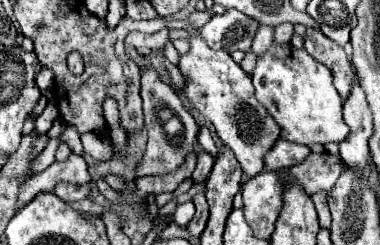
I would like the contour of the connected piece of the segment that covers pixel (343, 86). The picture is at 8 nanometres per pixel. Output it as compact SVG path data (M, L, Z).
M316 28L306 30L304 48L310 52L310 56L314 56L318 62L322 62L326 68L330 68L330 72L334 76L334 86L336 86L340 98L346 100L348 90L352 90L352 82L354 82L356 74L354 74L354 66L352 66L348 54L344 52L344 48L338 46L336 42L332 42L330 38L326 38Z

